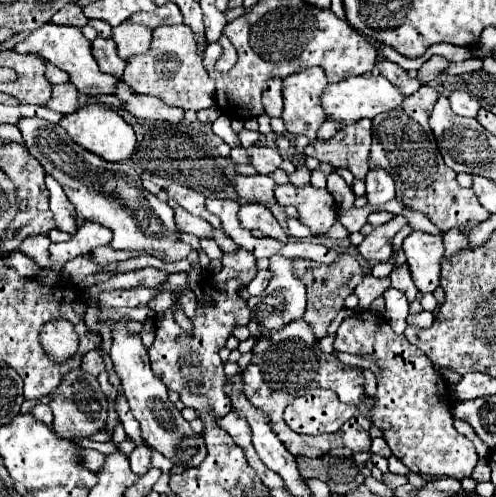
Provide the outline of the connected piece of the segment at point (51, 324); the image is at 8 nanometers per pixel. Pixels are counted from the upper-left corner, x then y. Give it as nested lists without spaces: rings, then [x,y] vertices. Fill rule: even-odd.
[[[52,319],[40,331],[40,343],[52,363],[64,363],[72,359],[78,351],[78,335],[74,325],[66,319]]]

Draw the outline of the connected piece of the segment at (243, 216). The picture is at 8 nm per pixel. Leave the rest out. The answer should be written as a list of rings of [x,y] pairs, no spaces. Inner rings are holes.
[[[244,205],[244,207],[240,207],[238,217],[240,217],[240,223],[244,229],[260,229],[264,233],[264,237],[272,237],[282,243],[288,241],[288,235],[278,225],[274,215],[262,205]]]

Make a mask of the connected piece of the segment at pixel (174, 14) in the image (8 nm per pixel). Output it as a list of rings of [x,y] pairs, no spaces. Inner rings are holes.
[[[168,1],[166,5],[158,7],[156,11],[152,13],[136,13],[130,17],[134,23],[140,23],[140,25],[146,25],[150,29],[156,29],[158,25],[178,25],[182,23],[182,15],[180,15],[180,9]]]

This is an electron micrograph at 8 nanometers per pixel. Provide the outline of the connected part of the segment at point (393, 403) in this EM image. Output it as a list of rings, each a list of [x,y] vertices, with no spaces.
[[[360,311],[342,321],[334,339],[334,349],[376,359],[380,369],[376,395],[360,401],[358,411],[368,417],[374,427],[382,429],[384,441],[390,445],[394,457],[398,457],[412,473],[452,477],[458,481],[472,475],[478,461],[476,449],[454,429],[446,381],[434,371],[432,361],[416,345],[408,343],[404,335],[396,335],[380,315]]]

